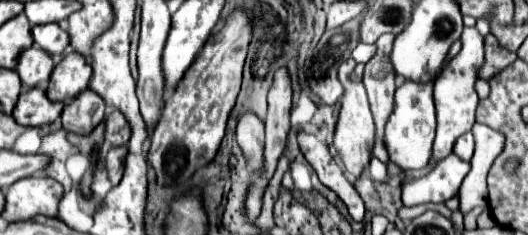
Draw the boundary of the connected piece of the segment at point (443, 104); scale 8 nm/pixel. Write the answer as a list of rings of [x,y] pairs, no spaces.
[[[464,27],[462,31],[462,49],[460,53],[444,67],[440,77],[436,79],[434,85],[434,99],[436,99],[436,115],[438,115],[438,131],[436,131],[436,141],[434,141],[434,155],[438,161],[440,157],[448,157],[452,153],[454,141],[468,133],[474,125],[474,111],[478,105],[478,95],[474,91],[474,81],[478,79],[476,67],[482,65],[484,61],[484,43],[482,35],[476,31],[476,27]]]

